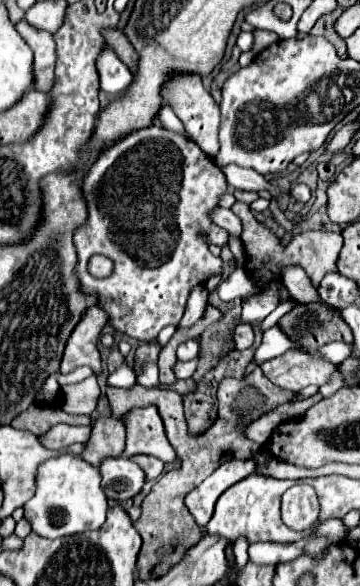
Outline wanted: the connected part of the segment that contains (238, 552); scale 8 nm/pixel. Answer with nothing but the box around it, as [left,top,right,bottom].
[233,538,249,570]

